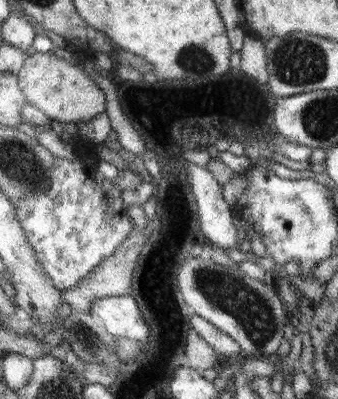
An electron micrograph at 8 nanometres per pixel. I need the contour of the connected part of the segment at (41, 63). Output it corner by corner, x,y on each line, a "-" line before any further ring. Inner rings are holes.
50,52
28,56
16,75
28,103
39,108
51,120
80,124
106,112
106,95
99,85
73,62
51,55

